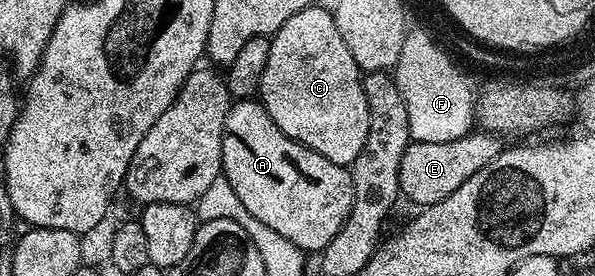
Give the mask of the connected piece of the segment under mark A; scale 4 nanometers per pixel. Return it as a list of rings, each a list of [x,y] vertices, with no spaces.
[[[239,99],[232,104],[223,124],[223,172],[229,187],[237,191],[237,199],[253,215],[261,219],[265,227],[273,227],[277,235],[289,239],[289,243],[304,251],[322,251],[341,231],[349,211],[353,207],[353,179],[348,166],[338,165],[325,155],[306,149],[301,143],[289,139],[265,111],[265,107],[255,99]]]

